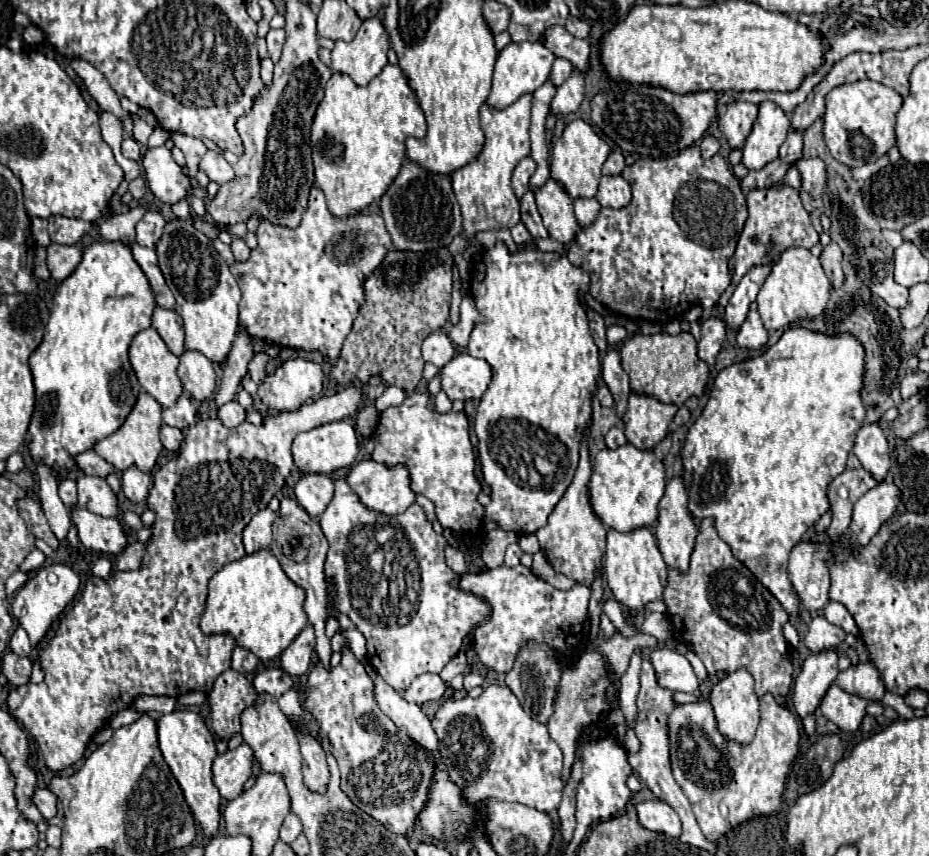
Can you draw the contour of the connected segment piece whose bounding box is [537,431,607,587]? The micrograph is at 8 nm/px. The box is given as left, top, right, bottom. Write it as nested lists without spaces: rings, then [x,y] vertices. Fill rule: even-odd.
[[[583,431],[581,433],[581,461],[575,471],[573,483],[569,485],[561,501],[555,505],[553,513],[549,515],[547,525],[537,531],[541,551],[545,553],[553,571],[567,575],[587,587],[591,585],[595,571],[601,567],[603,551],[607,543],[607,529],[599,523],[599,519],[595,517],[589,505],[589,493],[587,493],[589,477],[591,477],[591,465],[589,465],[589,451],[587,451],[587,433]]]

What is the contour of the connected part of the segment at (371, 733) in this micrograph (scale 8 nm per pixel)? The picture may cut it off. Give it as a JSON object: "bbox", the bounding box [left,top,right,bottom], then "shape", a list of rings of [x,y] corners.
{"bbox":[303,647,433,835],"shape":[[[345,647],[343,659],[337,667],[327,671],[317,663],[307,677],[307,687],[309,695],[303,705],[315,717],[321,735],[329,739],[329,751],[337,759],[341,771],[343,793],[389,831],[405,835],[415,827],[417,813],[427,801],[433,777],[429,755],[413,743],[403,729],[397,729],[387,715],[383,715],[379,703],[375,703],[375,685],[365,667],[351,655],[349,647]]]}

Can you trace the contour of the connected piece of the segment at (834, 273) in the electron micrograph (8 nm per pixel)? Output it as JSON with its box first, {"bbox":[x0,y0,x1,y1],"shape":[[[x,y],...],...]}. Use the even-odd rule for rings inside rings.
{"bbox":[821,241,845,289],"shape":[[[831,241],[821,255],[821,265],[823,265],[823,271],[835,289],[843,287],[843,283],[845,283],[845,275],[841,271],[841,259],[843,259],[843,255],[841,255],[839,245]]]}

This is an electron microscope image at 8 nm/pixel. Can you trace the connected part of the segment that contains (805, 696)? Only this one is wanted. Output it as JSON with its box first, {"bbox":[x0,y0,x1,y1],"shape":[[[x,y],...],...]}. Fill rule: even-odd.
{"bbox":[791,651,839,719],"shape":[[[823,651],[817,655],[809,655],[805,659],[803,669],[793,683],[793,693],[791,693],[795,713],[801,719],[813,715],[819,709],[819,703],[823,701],[823,695],[835,681],[837,673],[839,671],[837,671],[835,651]]]}

